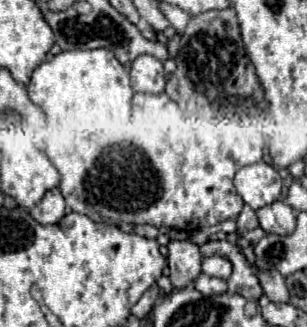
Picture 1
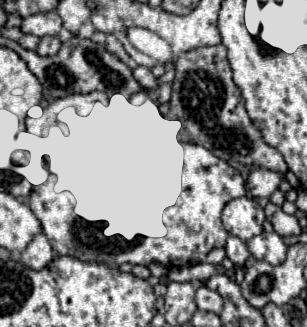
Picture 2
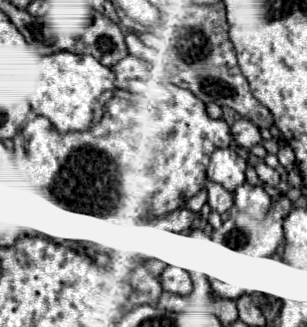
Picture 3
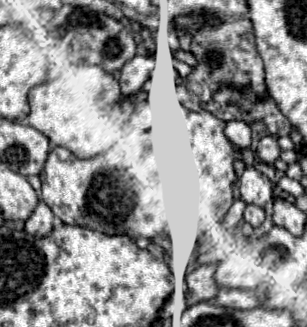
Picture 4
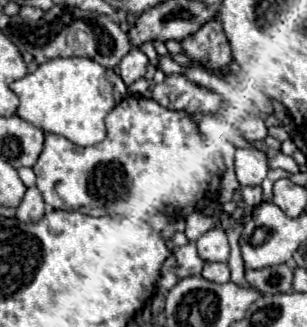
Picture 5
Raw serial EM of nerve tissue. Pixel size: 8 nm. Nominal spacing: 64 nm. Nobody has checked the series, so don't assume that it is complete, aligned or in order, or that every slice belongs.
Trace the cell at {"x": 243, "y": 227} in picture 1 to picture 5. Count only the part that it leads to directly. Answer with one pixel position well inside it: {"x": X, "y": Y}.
{"x": 253, "y": 195}

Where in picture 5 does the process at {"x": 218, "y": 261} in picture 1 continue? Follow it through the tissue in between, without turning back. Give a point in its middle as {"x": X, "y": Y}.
{"x": 214, "y": 246}

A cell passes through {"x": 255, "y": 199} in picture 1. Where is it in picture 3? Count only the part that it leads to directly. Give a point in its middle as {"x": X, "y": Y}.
{"x": 228, "y": 168}

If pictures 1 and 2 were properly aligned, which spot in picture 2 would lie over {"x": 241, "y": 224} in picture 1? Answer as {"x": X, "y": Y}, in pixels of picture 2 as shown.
{"x": 231, "y": 256}

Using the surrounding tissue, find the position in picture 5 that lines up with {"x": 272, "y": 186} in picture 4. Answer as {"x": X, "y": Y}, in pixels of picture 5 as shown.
{"x": 269, "y": 165}

